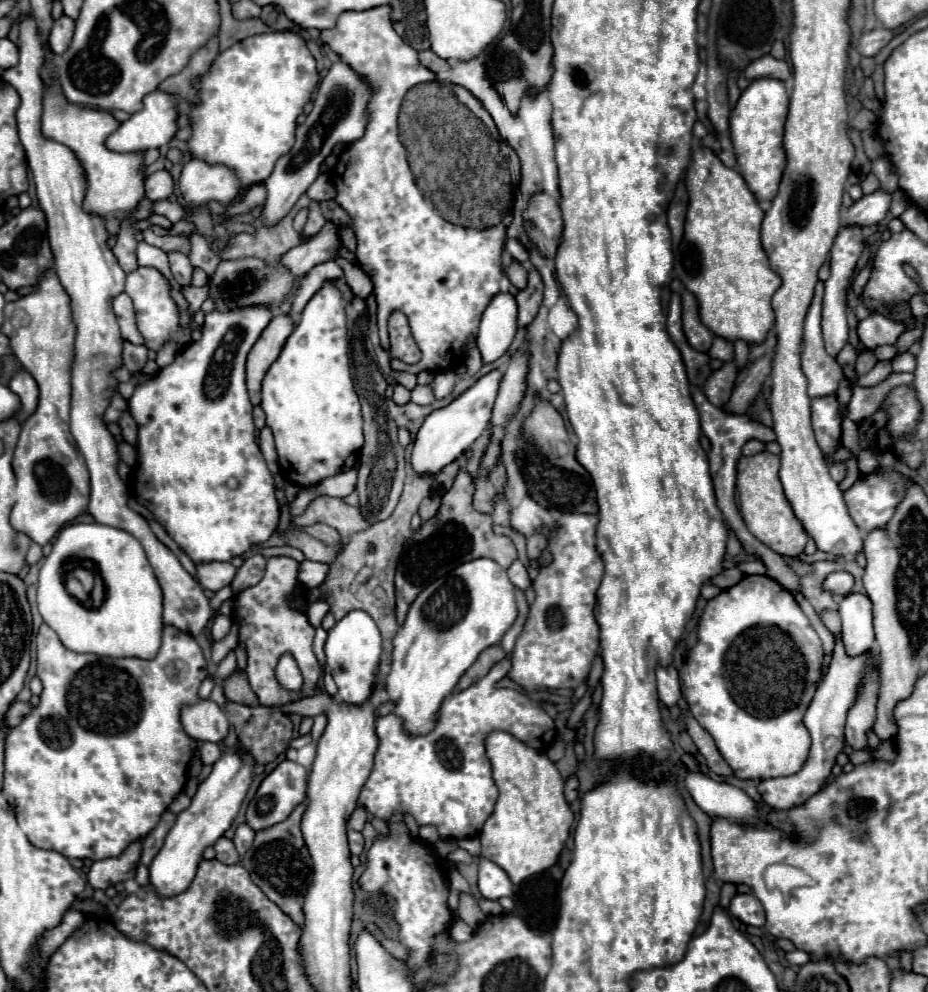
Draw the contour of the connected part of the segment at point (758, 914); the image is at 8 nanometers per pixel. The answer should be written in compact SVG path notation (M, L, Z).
M736 894L730 902L730 910L744 924L764 926L764 922L766 922L764 906L760 904L760 900L754 894Z

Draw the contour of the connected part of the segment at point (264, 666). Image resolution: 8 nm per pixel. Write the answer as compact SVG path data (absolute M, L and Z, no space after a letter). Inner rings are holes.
M272 556L266 560L264 578L258 584L234 596L232 620L238 624L238 640L246 646L246 654L248 654L246 674L248 674L250 686L258 694L258 700L262 706L282 706L306 696L314 696L316 686L320 682L320 664L312 648L314 628L302 610L288 606L288 598L300 596L300 594L304 594L304 586L298 580L298 562L288 556ZM282 654L294 656L304 676L302 690L298 692L286 690L276 680L274 668Z

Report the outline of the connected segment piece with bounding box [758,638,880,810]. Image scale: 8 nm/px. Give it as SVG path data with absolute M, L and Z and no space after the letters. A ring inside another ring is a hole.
M834 638L834 652L832 652L832 662L818 682L816 694L804 714L804 724L812 736L812 746L808 760L804 762L802 770L786 776L786 778L770 778L762 780L758 784L758 792L762 800L772 806L774 810L790 810L794 806L804 804L810 796L814 796L826 782L826 778L832 772L832 766L836 764L836 756L844 750L844 724L846 724L846 712L858 698L858 688L864 682L864 678L878 666L880 660L878 656L872 656L870 652L858 654L858 656L848 656L844 650L844 644L840 638Z

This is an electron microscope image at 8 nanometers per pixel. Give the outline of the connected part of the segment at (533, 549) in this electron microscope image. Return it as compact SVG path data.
M542 534L530 536L528 538L528 560L538 560L546 546L548 546L548 540Z

